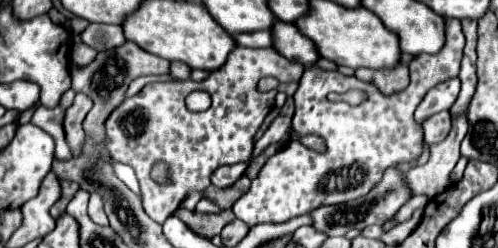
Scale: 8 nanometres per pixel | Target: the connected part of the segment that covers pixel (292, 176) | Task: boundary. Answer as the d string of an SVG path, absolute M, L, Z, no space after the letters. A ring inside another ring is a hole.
M444 19L444 23L446 41L442 51L436 55L416 55L410 61L410 85L404 91L396 91L394 95L382 95L372 83L364 83L356 77L346 77L338 71L324 71L318 67L306 69L300 79L300 87L294 93L296 111L292 127L298 135L322 137L326 151L318 153L304 147L300 141L288 143L266 161L266 165L258 173L258 179L254 179L250 183L250 189L234 203L234 215L250 227L260 223L284 223L322 205L346 203L350 199L368 195L388 167L416 161L422 155L424 141L422 129L414 121L414 109L424 99L428 89L456 77L460 71L458 79L462 81L462 91L458 95L458 101L450 108L454 117L460 117L464 109L468 109L476 91L476 23L474 19ZM350 89L364 89L368 93L368 101L352 107L348 103L336 103L328 99L328 93L346 93Z

